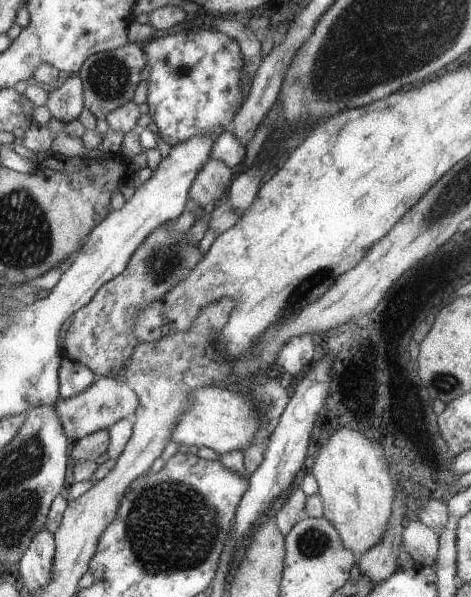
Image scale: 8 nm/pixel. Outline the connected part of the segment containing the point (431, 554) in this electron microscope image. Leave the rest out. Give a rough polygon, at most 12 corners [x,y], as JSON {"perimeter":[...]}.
{"perimeter":[[420,521],[404,524],[401,547],[416,566],[432,567],[439,535]]}

